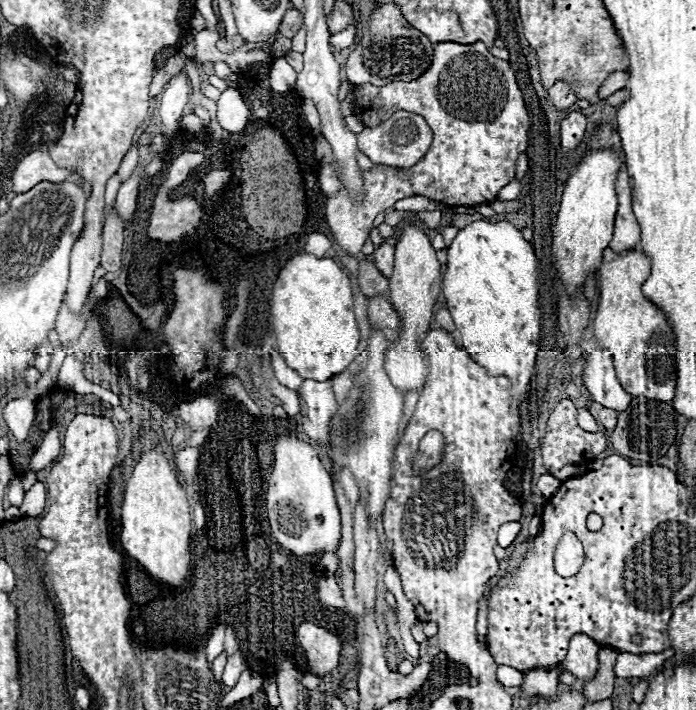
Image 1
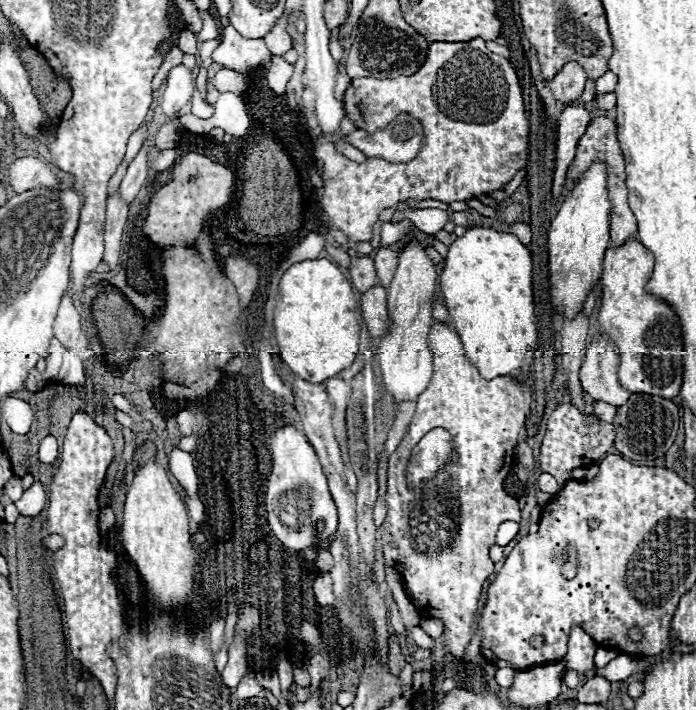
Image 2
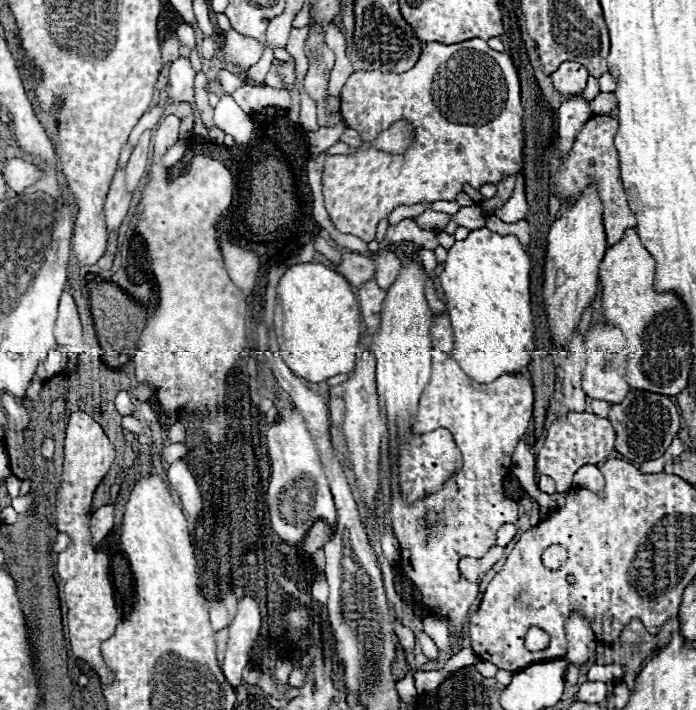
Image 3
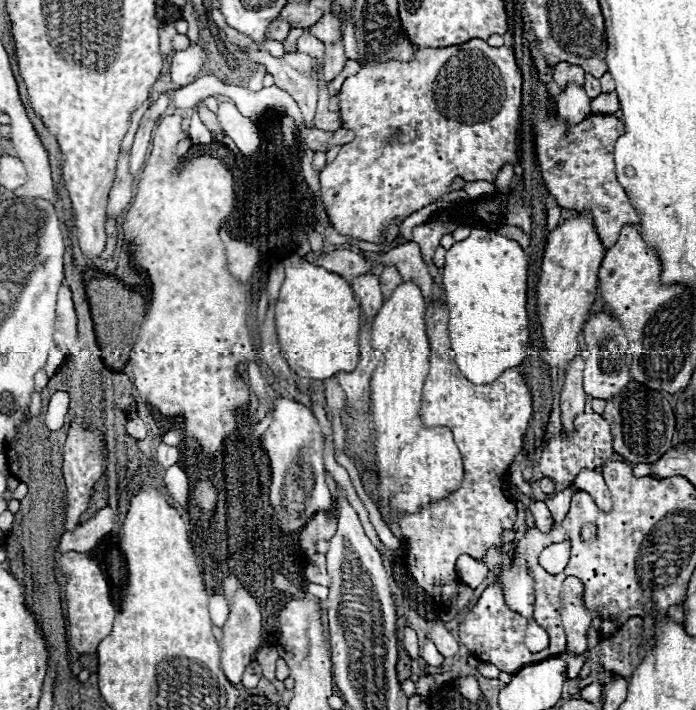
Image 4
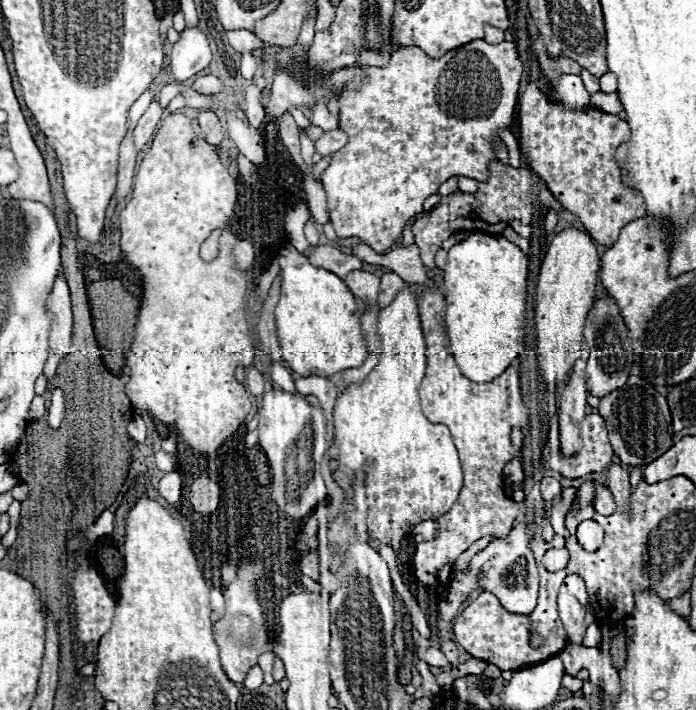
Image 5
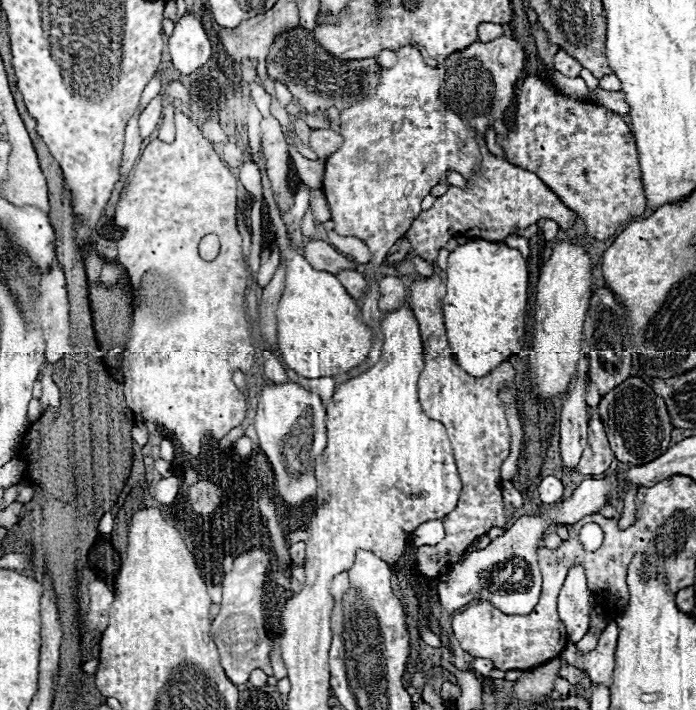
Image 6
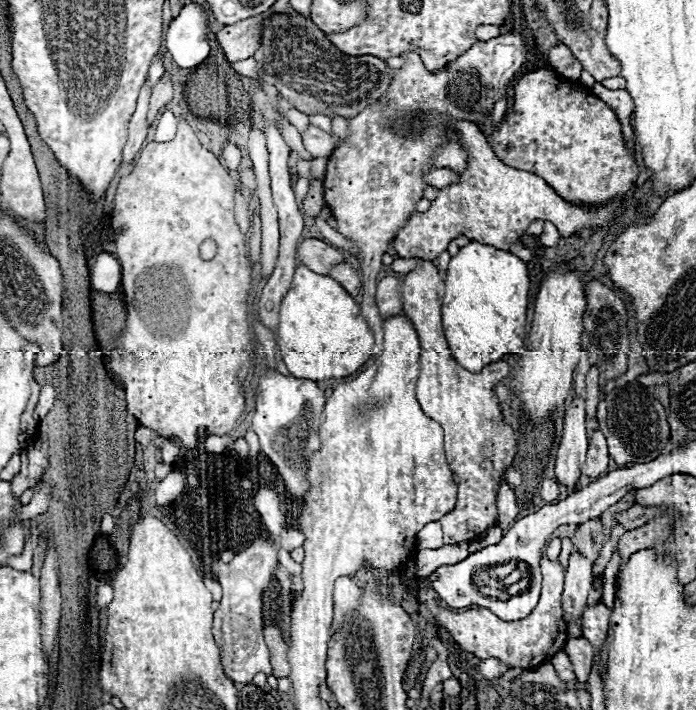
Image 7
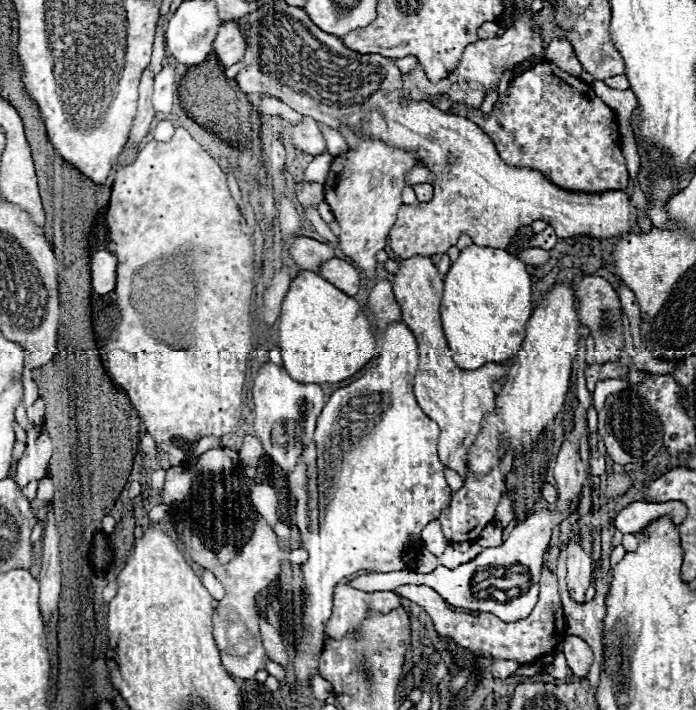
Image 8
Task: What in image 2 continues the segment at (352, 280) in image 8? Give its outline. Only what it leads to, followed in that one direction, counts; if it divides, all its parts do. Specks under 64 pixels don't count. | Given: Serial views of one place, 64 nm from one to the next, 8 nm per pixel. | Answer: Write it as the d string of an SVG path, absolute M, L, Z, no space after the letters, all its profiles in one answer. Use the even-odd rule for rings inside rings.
M376 286L370 288L366 294L362 294L362 310L372 338L384 336L392 324L386 304L386 288Z

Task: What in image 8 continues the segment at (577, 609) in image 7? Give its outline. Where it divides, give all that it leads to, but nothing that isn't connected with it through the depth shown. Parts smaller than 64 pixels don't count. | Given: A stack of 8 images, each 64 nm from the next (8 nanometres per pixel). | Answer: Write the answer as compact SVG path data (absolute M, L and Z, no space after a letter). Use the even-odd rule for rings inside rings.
M576 532L576 538L568 542L568 576L566 576L570 598L576 604L584 602L584 594L590 586L590 580L592 580L592 558L580 542L580 532Z

